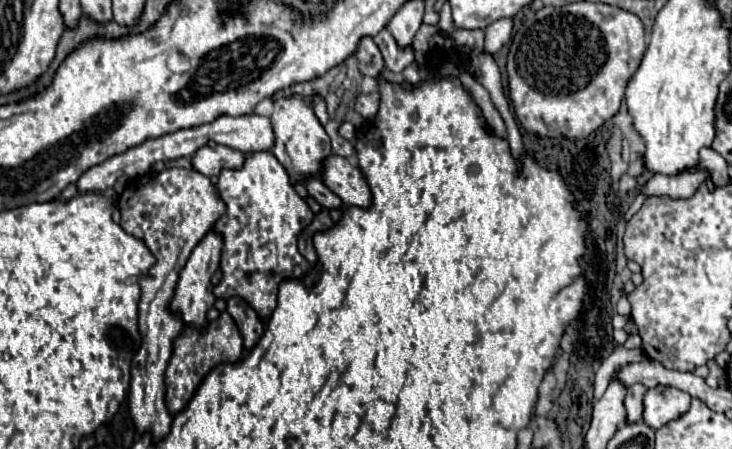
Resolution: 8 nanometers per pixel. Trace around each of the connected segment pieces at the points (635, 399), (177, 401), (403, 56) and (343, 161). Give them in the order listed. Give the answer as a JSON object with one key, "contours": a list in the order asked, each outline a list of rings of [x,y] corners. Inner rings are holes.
{"contours":[[[[633,384],[627,390],[625,396],[625,410],[627,410],[627,424],[639,424],[643,422],[643,396],[645,396],[645,386],[643,384]]],[[[221,312],[221,316],[201,332],[183,328],[181,336],[175,340],[173,356],[171,356],[167,372],[165,372],[165,384],[167,384],[165,402],[167,402],[169,412],[175,416],[191,402],[191,398],[195,396],[195,390],[199,388],[199,384],[203,382],[203,378],[209,374],[209,370],[213,366],[235,364],[241,360],[241,354],[243,354],[243,338],[241,338],[233,318],[227,312]]],[[[383,28],[375,38],[375,44],[379,46],[381,54],[383,54],[383,60],[385,60],[385,66],[391,70],[391,72],[403,72],[409,64],[411,64],[411,48],[407,50],[399,50],[393,36]]],[[[329,156],[323,168],[323,184],[337,194],[345,206],[369,208],[371,206],[371,190],[363,172],[347,158]]]]}

